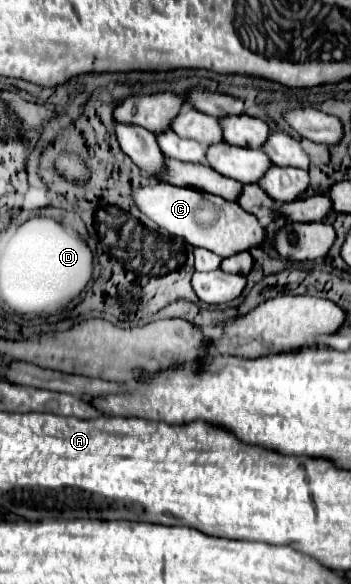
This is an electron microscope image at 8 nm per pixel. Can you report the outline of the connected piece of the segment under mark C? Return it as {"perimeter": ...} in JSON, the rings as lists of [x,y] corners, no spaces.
{"perimeter":[[[153,182],[149,186],[137,188],[133,192],[133,198],[135,204],[141,206],[141,212],[149,216],[157,226],[173,236],[187,240],[191,246],[211,250],[221,258],[259,248],[267,236],[259,220],[253,214],[245,212],[237,202],[211,196],[207,192],[197,192],[193,188],[177,188],[167,182]]]}

